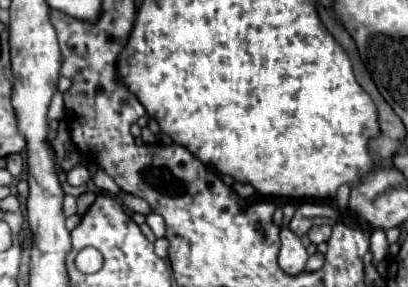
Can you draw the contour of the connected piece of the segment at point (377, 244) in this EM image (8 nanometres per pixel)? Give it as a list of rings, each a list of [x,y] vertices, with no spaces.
[[[373,230],[371,234],[371,254],[373,254],[373,266],[377,266],[385,254],[387,254],[387,240],[385,240],[385,232],[383,230]]]

